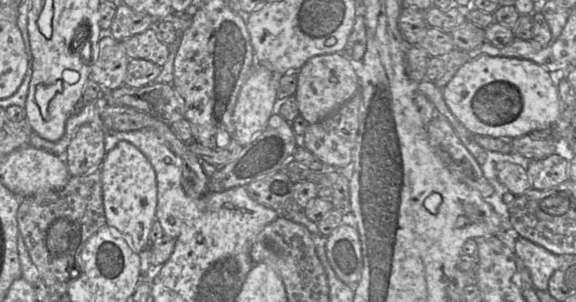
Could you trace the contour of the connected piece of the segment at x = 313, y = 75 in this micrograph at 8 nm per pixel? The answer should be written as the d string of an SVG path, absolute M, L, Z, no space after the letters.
M344 53L316 55L298 70L295 98L301 115L309 124L326 118L347 102L359 89L359 79Z

